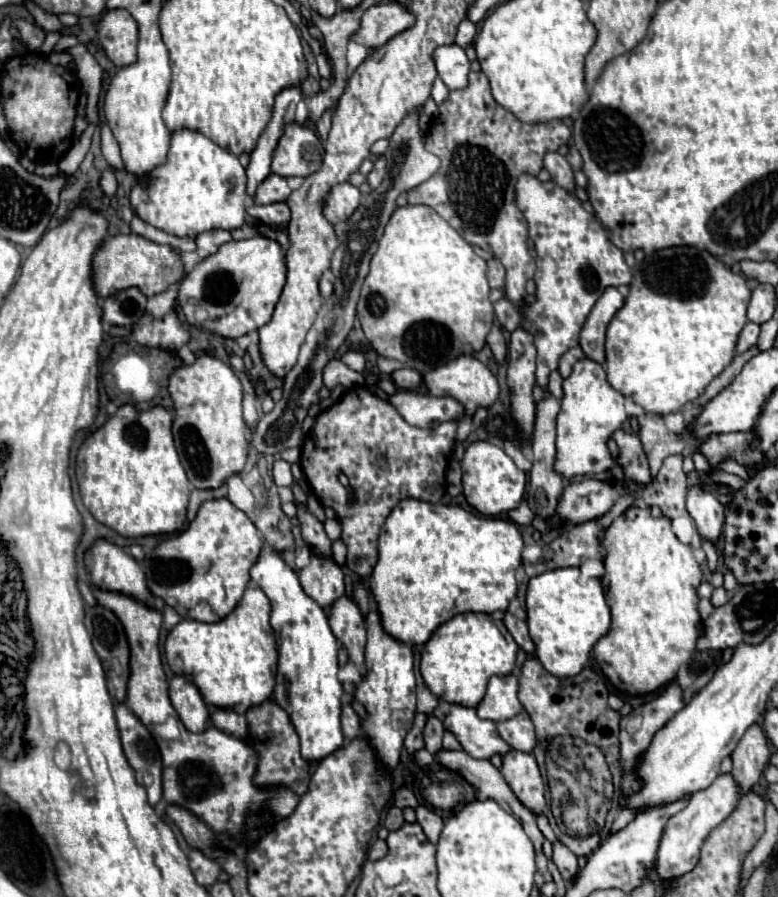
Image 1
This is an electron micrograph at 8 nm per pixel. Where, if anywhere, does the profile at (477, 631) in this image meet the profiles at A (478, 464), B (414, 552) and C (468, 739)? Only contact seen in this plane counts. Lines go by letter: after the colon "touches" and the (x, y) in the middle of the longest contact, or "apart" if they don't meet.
A: apart
B: touches (451, 618)
C: touches (463, 705)

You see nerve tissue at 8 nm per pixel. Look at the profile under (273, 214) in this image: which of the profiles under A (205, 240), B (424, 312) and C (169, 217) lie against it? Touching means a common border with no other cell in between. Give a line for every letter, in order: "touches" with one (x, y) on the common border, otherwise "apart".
A: apart
B: apart
C: touches (245, 208)

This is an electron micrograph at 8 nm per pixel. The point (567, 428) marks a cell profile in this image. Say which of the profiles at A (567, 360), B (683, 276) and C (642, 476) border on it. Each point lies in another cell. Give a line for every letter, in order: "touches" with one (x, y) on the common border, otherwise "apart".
A: touches (572, 368)
B: touches (611, 384)
C: touches (622, 469)

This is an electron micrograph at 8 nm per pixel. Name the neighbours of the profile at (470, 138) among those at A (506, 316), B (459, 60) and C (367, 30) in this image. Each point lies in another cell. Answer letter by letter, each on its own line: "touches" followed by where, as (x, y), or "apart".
A: touches (511, 300)
B: touches (465, 86)
C: apart

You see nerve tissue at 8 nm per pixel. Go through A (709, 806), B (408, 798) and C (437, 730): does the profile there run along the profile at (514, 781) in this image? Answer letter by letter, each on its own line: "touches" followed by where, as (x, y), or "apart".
A: apart
B: apart
C: apart

